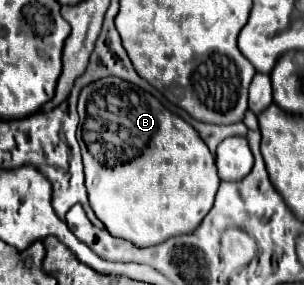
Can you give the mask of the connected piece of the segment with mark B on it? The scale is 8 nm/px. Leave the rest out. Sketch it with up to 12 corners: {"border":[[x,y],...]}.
{"border":[[121,78],[79,96],[91,208],[135,246],[219,188],[197,130]]}

